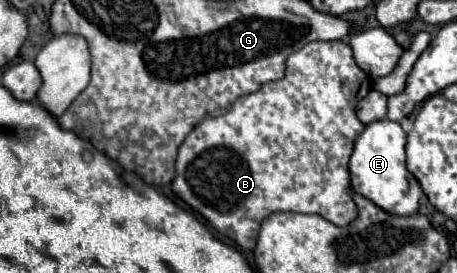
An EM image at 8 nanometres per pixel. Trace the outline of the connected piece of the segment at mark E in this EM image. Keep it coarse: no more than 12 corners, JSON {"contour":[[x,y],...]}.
{"contour":[[365,125],[349,161],[355,191],[391,215],[417,213],[407,135]]}

